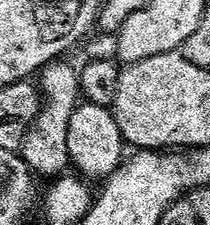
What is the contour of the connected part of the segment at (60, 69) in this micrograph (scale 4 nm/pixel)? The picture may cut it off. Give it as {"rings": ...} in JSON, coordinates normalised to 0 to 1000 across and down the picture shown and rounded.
{"rings":[[[252,276],[186,324],[181,387],[200,413],[200,458],[181,524],[143,560],[143,578],[114,618],[86,689],[124,720],[124,738],[176,782],[229,782],[224,791],[281,791],[329,760],[343,707],[333,702],[333,524],[352,524],[381,418],[381,324],[352,298],[305,284],[310,276]]]}

